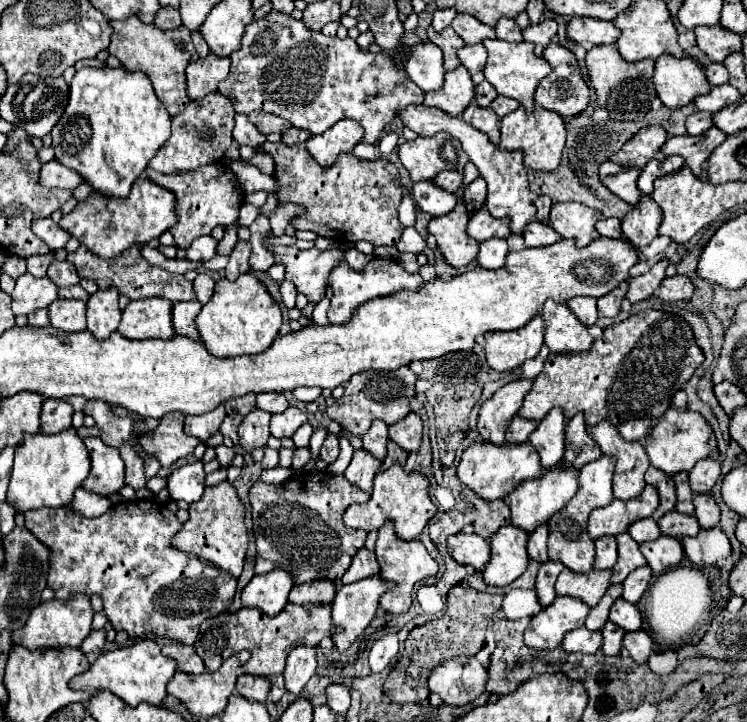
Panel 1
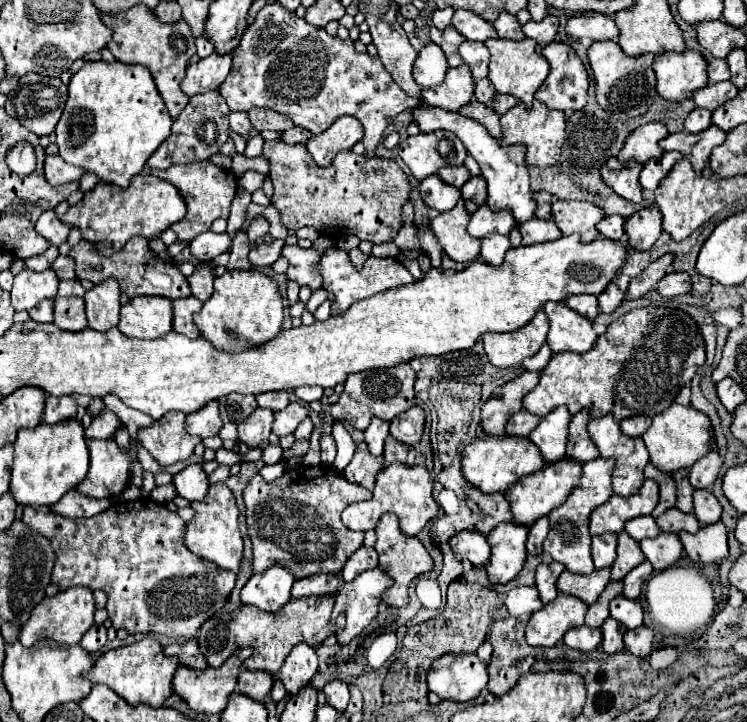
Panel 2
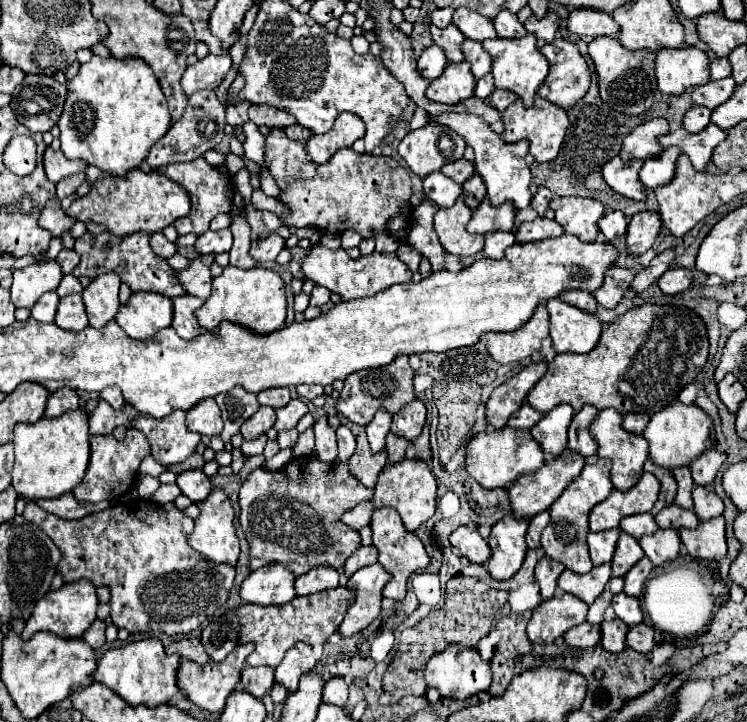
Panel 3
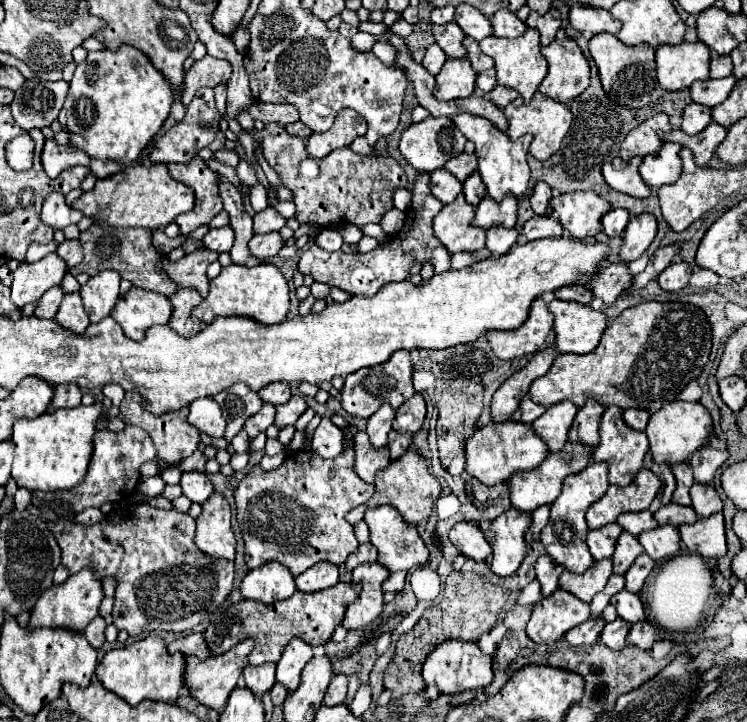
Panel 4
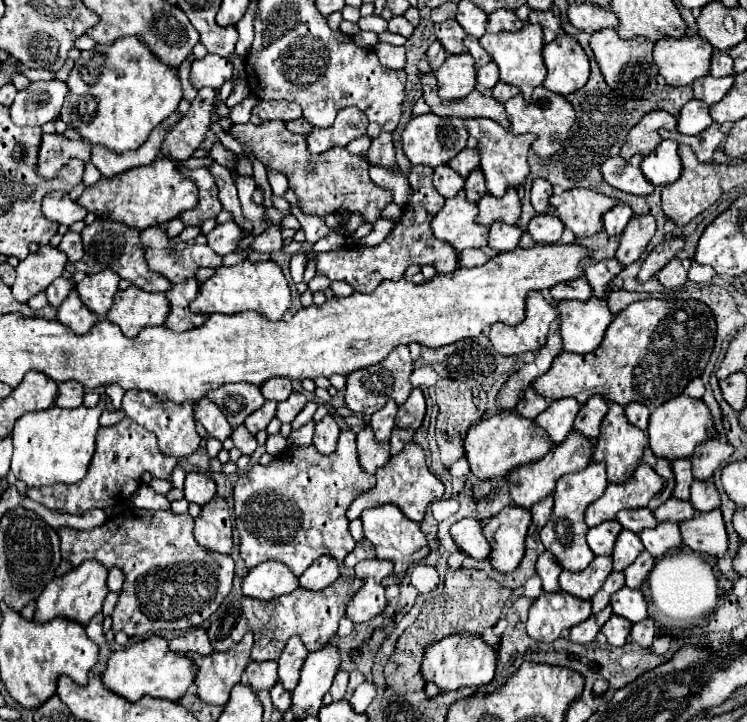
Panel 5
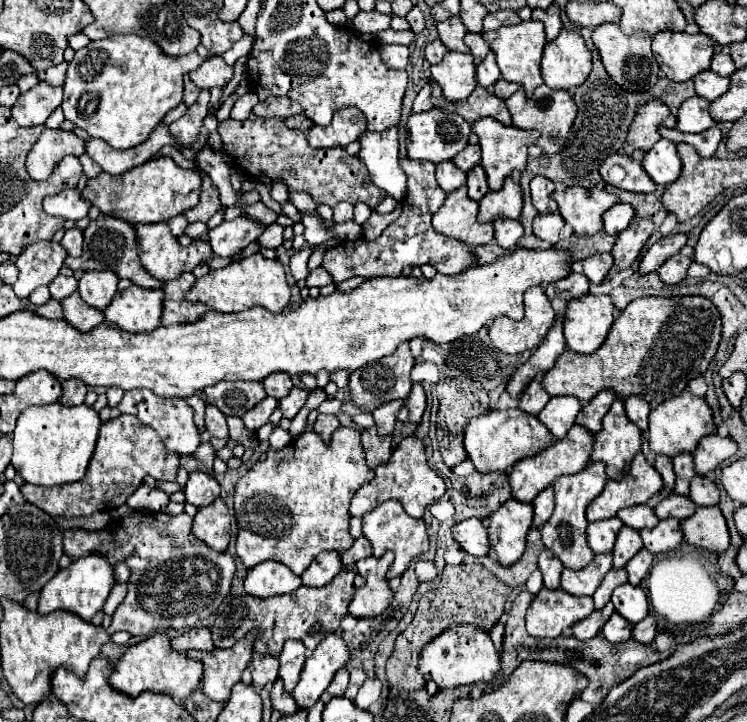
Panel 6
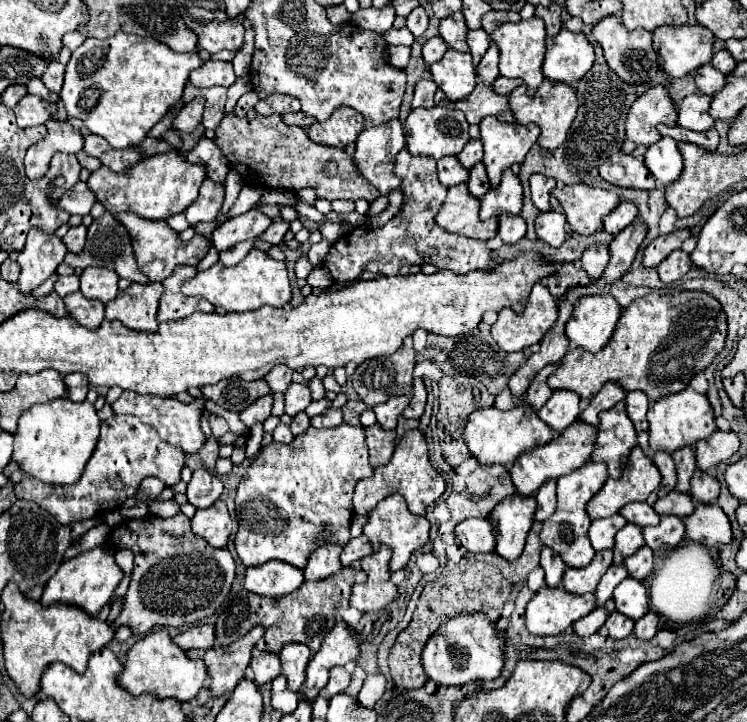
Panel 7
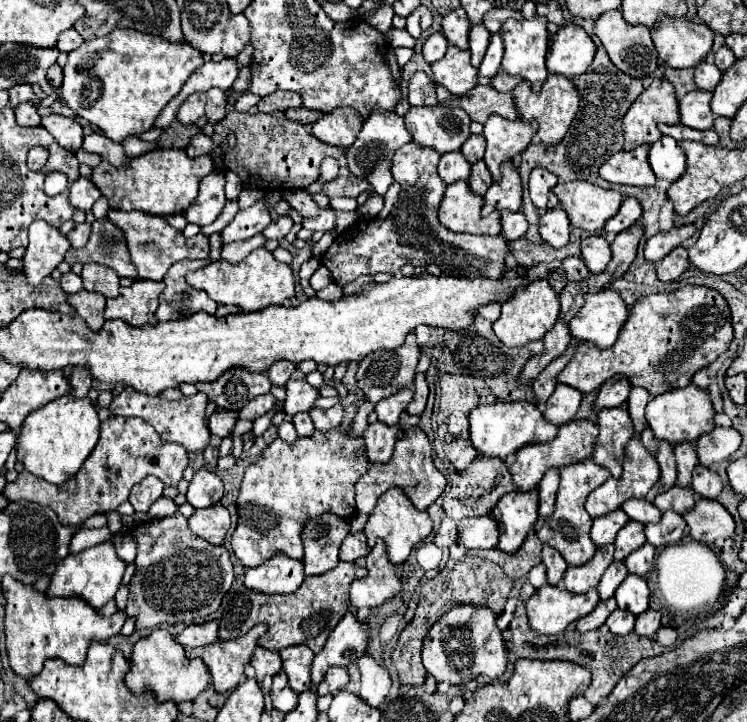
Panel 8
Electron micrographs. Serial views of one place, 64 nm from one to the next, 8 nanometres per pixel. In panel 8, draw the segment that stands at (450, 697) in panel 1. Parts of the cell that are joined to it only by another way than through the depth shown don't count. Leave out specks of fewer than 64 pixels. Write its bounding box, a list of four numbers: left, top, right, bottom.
[422,604,508,686]

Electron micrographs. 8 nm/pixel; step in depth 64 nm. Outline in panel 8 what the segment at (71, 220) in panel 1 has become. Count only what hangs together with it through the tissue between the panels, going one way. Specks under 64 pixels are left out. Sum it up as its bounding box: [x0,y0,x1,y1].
[92,148,214,216]

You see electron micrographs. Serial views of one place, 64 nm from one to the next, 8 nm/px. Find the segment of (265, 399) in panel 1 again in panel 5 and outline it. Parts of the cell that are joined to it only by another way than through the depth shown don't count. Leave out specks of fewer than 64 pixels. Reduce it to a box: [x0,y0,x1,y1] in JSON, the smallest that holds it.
[262,378,292,402]

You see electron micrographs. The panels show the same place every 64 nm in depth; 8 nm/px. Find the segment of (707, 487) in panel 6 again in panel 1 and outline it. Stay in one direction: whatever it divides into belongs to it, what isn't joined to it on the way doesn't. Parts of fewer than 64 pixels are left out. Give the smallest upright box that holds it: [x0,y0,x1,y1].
[694,494,720,528]

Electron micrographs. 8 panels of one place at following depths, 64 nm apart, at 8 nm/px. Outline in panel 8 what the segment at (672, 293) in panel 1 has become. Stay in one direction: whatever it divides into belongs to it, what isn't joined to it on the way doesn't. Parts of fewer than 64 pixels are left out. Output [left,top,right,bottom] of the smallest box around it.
[656,246,688,282]

